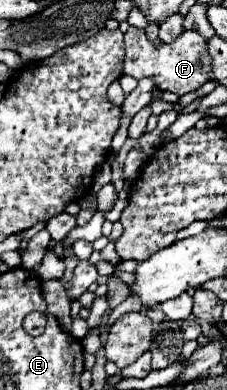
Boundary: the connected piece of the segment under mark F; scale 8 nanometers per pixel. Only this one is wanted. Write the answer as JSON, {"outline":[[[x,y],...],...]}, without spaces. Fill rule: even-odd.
{"outline":[[[129,26],[129,30],[125,32],[125,74],[133,76],[135,80],[141,80],[143,76],[147,78],[155,78],[157,88],[161,88],[163,92],[175,92],[179,96],[197,90],[199,86],[203,86],[207,82],[207,74],[209,74],[209,54],[207,54],[207,42],[201,34],[195,34],[191,30],[185,30],[173,44],[151,44],[145,36],[143,30]]]}

